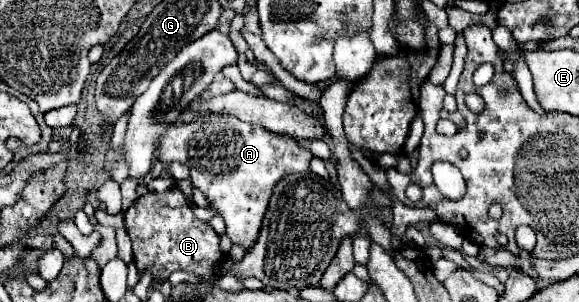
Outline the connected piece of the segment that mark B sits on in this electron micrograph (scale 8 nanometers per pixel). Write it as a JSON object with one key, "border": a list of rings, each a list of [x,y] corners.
{"border":[[[178,189],[138,197],[124,213],[124,225],[132,241],[138,273],[144,275],[150,271],[154,281],[168,281],[174,271],[186,271],[200,279],[208,279],[222,265],[224,253],[220,251],[220,237],[206,221],[194,217],[190,205],[184,201],[184,193]]]}

